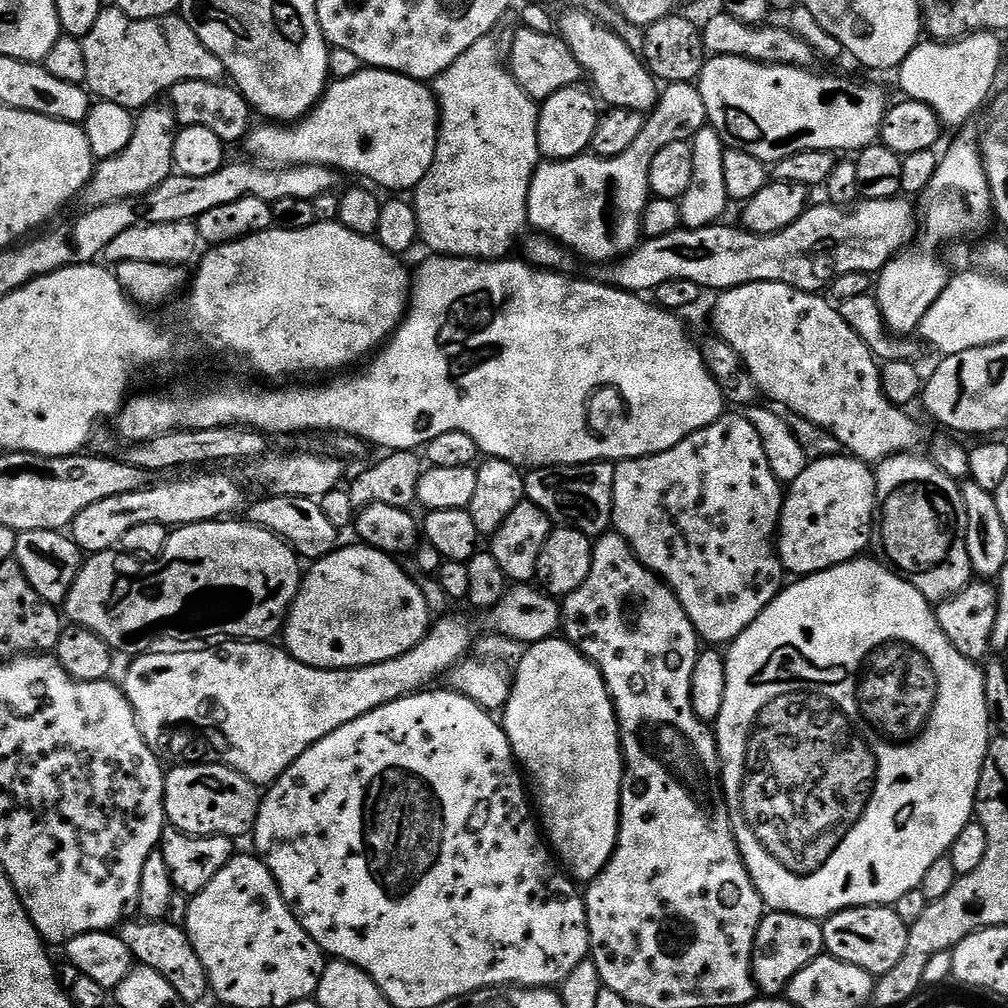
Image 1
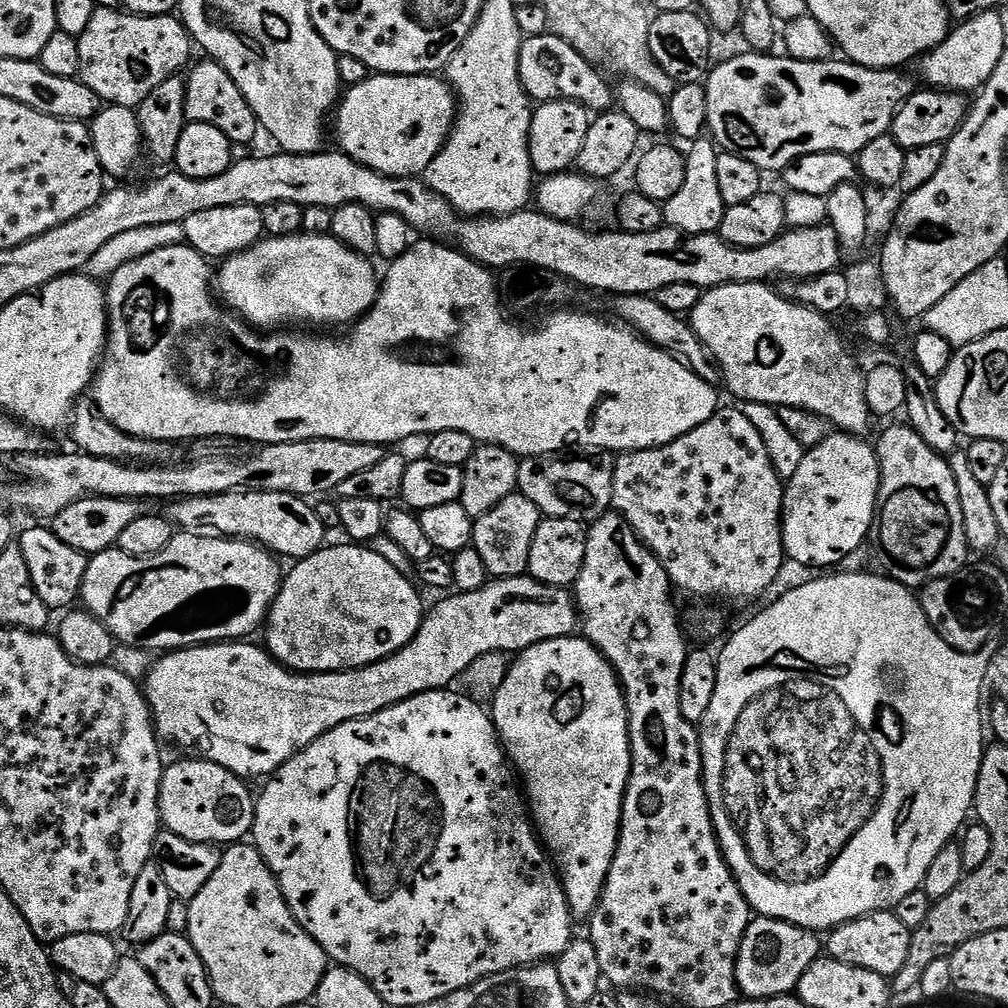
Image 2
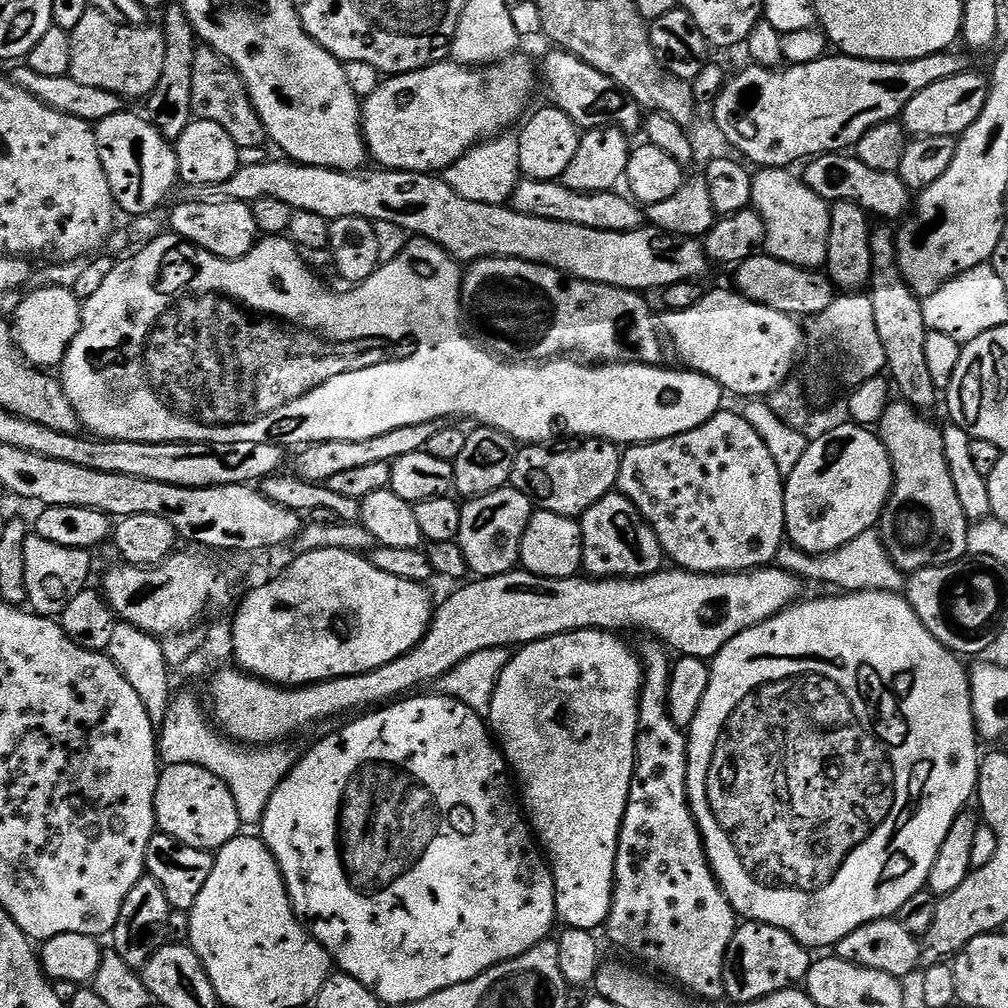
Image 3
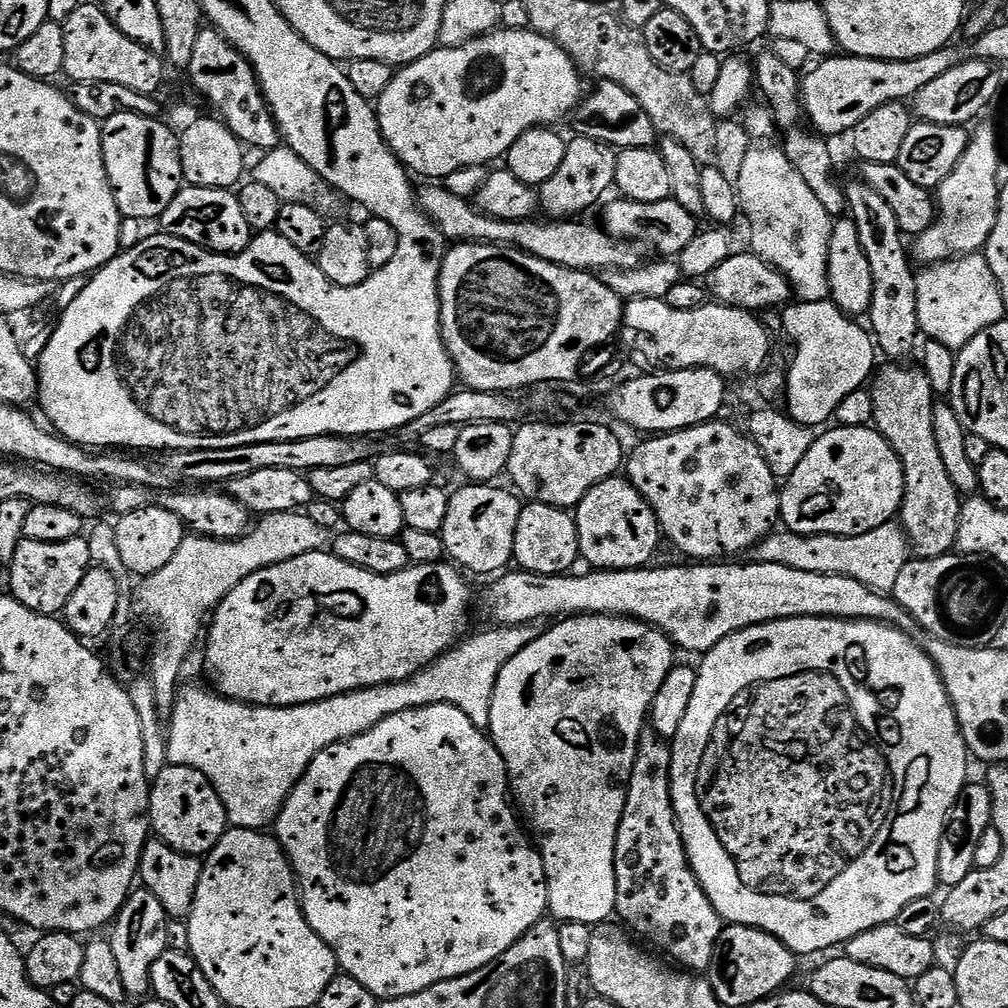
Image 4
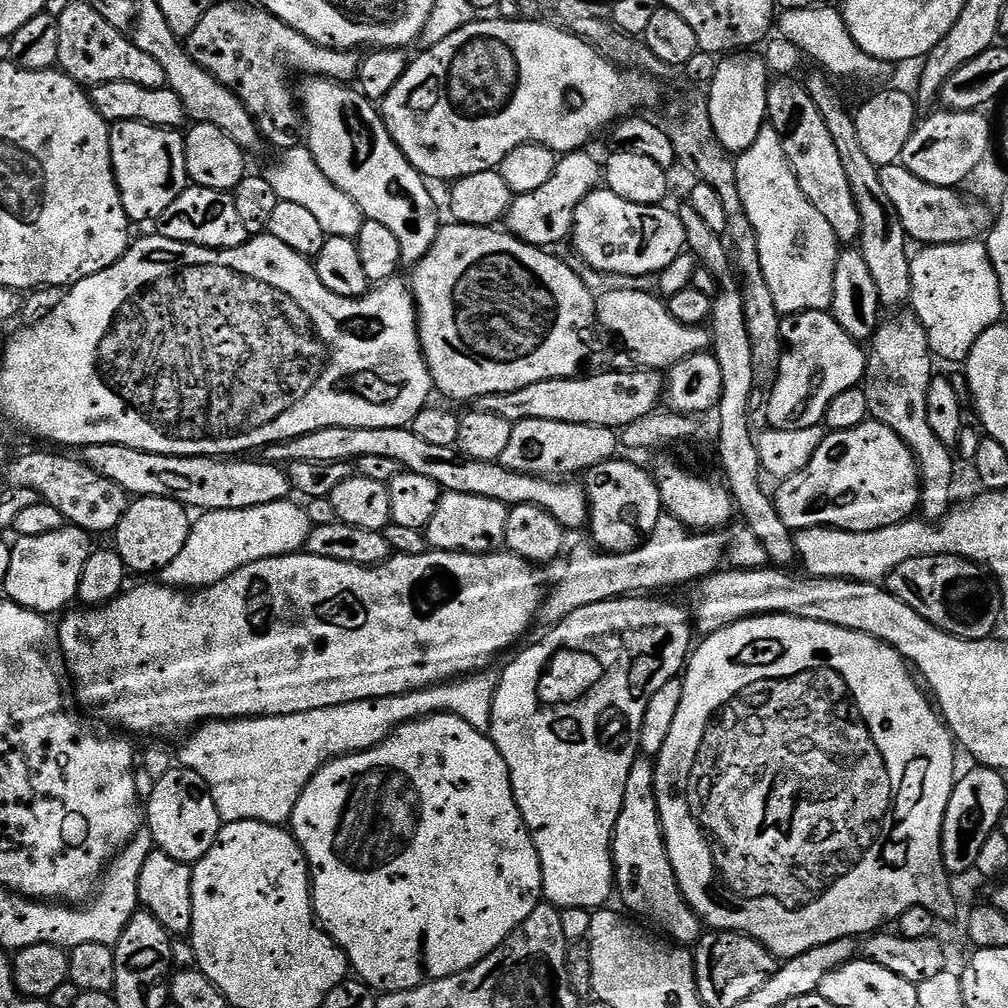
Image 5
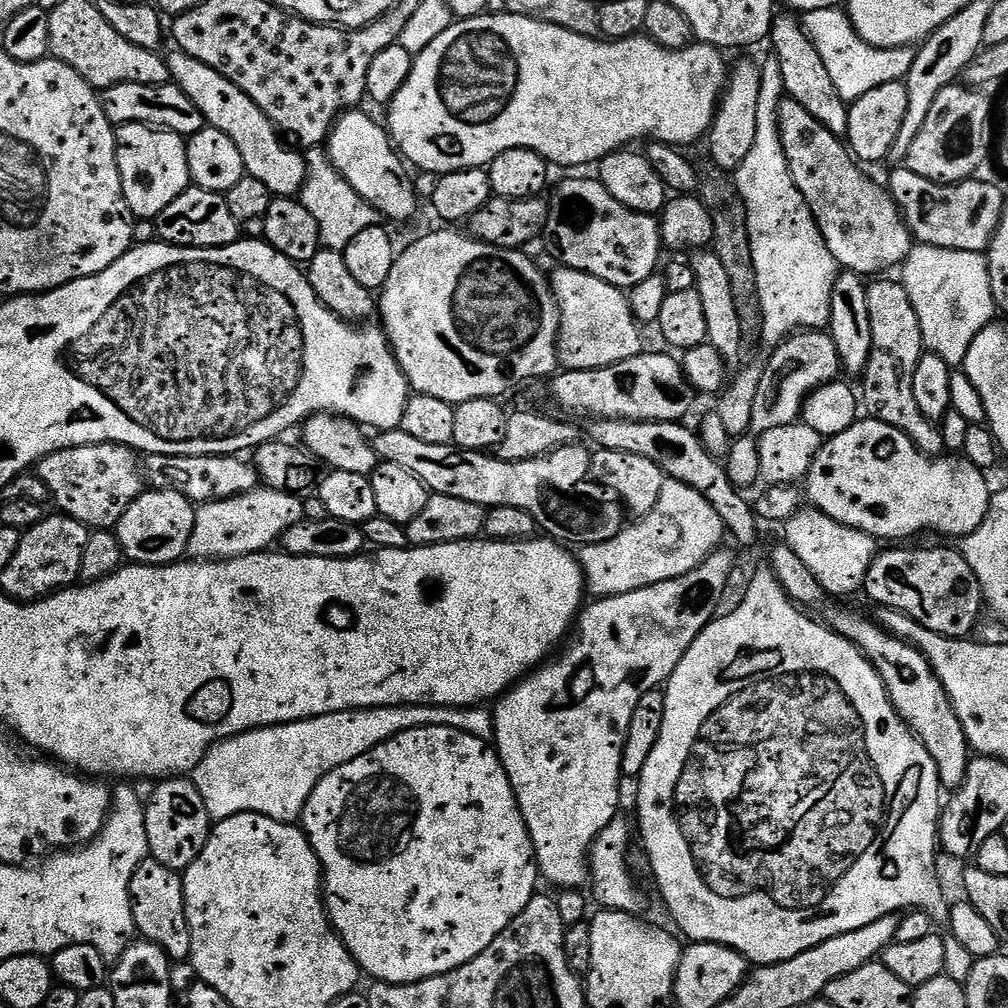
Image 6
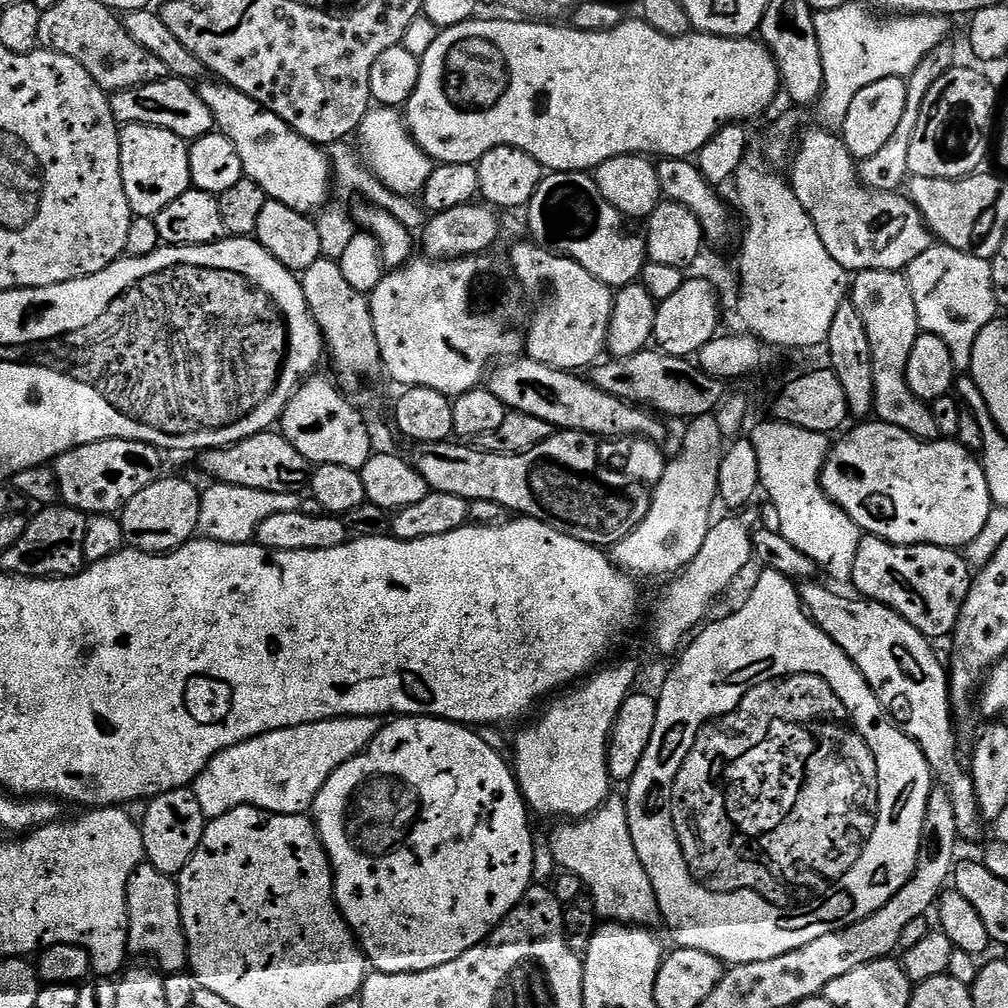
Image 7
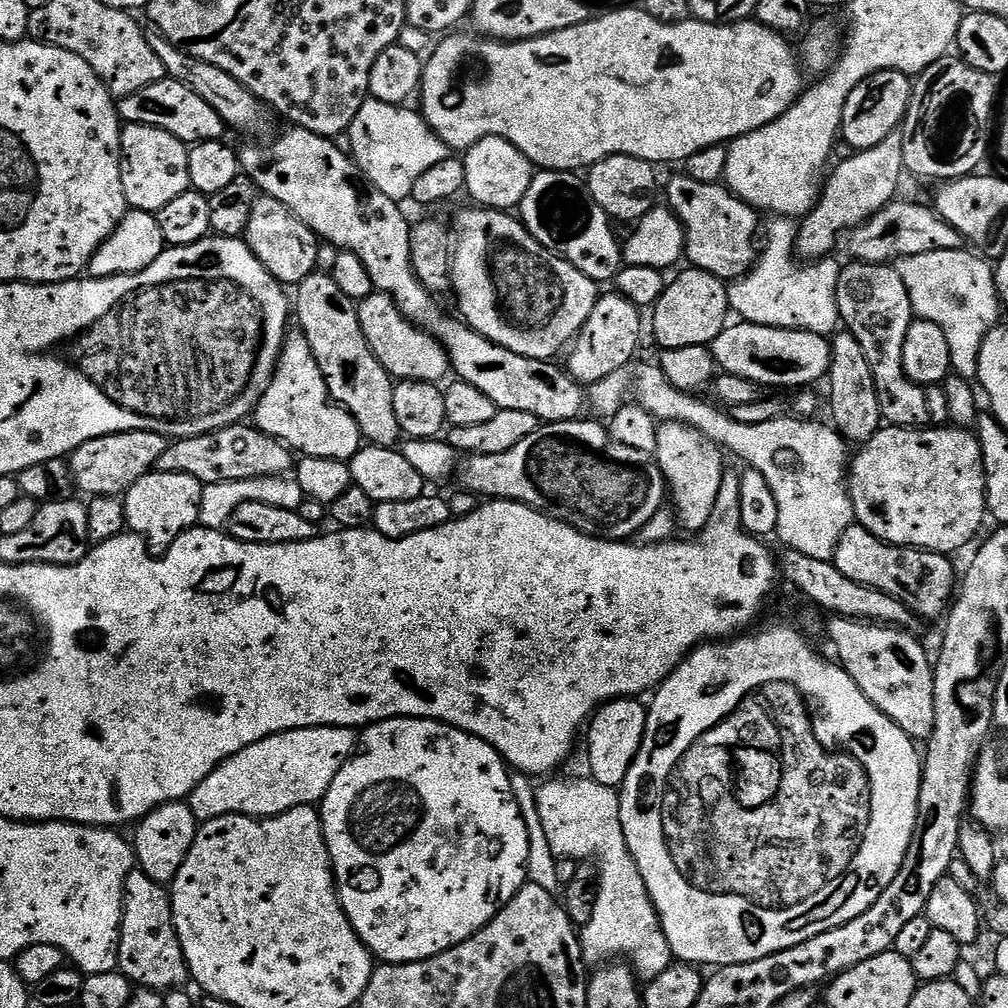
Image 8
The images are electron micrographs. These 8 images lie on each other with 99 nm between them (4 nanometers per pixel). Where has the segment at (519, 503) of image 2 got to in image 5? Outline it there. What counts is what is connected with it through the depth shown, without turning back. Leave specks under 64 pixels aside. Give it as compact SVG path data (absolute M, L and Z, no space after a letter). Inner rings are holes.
M444 492L423 534L429 549L437 552L478 552L487 554L505 547L509 505L494 498L482 498L478 494Z

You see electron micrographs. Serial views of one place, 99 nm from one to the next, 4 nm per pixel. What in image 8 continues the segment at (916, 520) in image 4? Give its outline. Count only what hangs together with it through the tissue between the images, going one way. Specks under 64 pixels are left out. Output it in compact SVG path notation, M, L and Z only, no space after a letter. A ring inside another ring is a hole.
M848 262L848 265L845 263L840 270L836 301L843 327L850 334L854 334L854 338L858 338L858 346L862 346L862 350L866 350L866 362L870 362L870 374L874 374L874 390L878 390L881 421L893 428L919 430L925 427L929 423L929 419L924 388L915 384L902 366L902 346L906 342L906 330L910 330L914 319L906 282L902 282L895 267L886 264Z

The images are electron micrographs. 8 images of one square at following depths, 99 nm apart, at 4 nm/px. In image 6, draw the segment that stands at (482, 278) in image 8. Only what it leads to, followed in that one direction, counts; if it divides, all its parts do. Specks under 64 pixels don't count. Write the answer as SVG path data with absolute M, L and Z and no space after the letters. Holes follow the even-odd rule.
M560 266L556 273L551 273L552 292L560 307L560 339L558 341L558 360L565 369L594 370L605 368L611 364L622 362L626 358L634 358L645 351L642 325L632 312L632 301L625 289L610 286L610 282L602 282L602 278L594 278L585 272L579 272L567 266Z

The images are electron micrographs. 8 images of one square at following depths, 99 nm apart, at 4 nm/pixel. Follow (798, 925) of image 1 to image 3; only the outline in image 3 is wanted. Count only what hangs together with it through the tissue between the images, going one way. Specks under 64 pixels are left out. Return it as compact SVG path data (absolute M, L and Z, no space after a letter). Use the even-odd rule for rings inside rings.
M744 922L737 927L724 955L724 995L730 1001L746 1006L770 994L784 992L807 977L814 956L793 936L778 926Z

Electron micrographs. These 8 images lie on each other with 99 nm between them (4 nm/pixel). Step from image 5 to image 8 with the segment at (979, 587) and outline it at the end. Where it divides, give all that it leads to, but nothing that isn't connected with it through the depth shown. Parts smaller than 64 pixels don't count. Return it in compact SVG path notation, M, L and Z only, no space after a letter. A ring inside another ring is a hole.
M855 522L848 527L846 534L842 534L834 557L836 568L842 570L842 574L846 574L850 582L858 582L862 586L882 590L882 594L890 594L890 598L898 598L898 602L905 604L918 618L940 615L943 617L949 611L958 588L958 572L952 569L948 560L951 559L943 552L927 552L924 548L904 548L900 544L887 544Z

